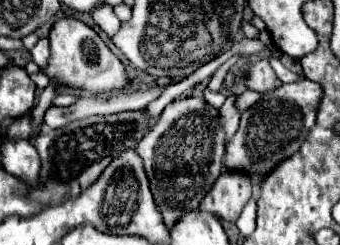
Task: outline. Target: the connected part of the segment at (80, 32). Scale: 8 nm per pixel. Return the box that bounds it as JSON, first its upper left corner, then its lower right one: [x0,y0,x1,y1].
[45,18,129,96]

